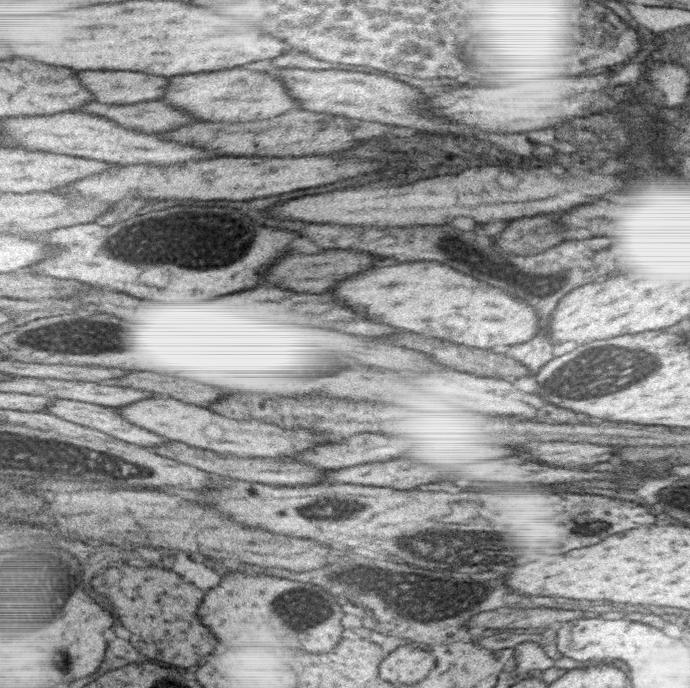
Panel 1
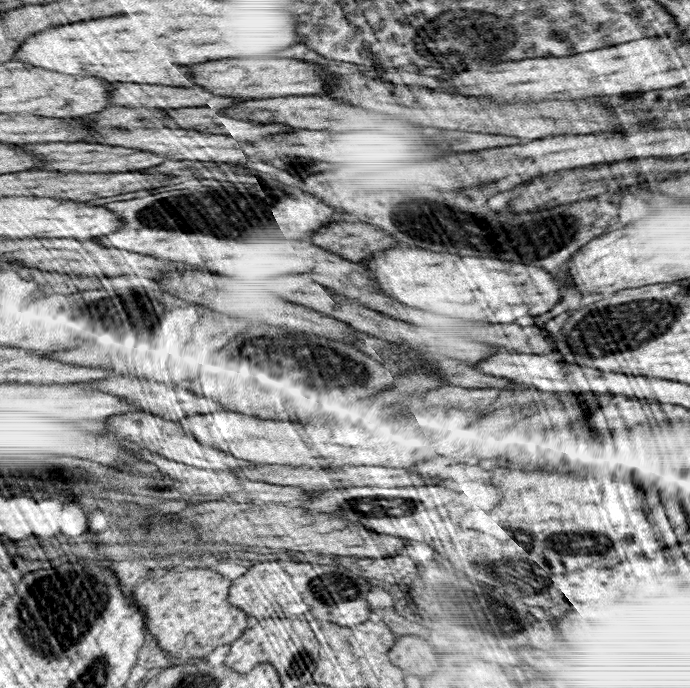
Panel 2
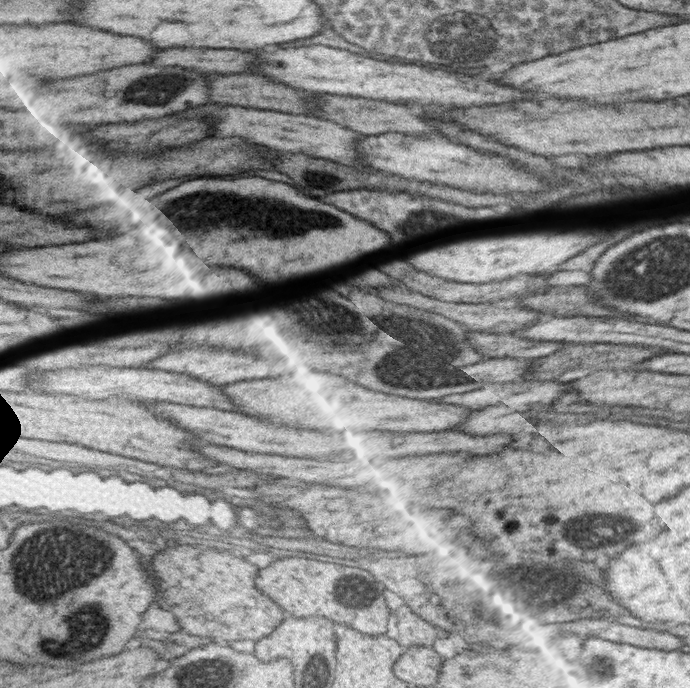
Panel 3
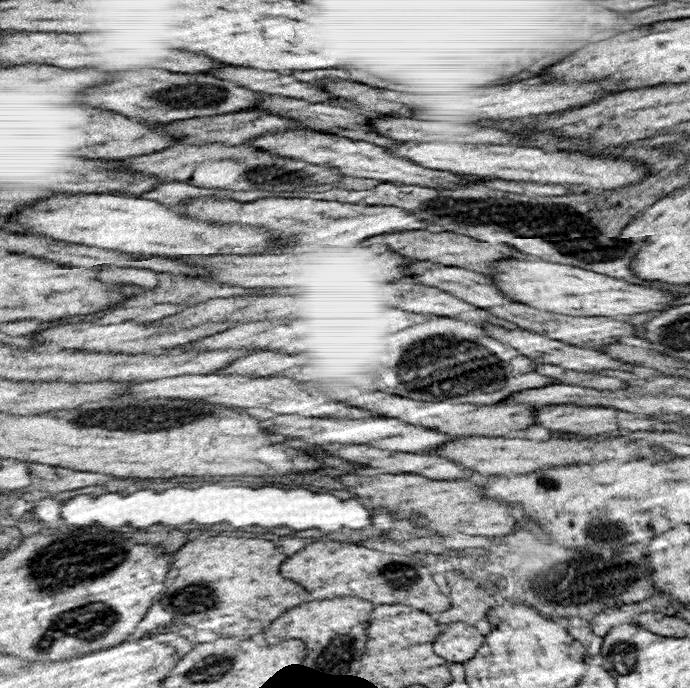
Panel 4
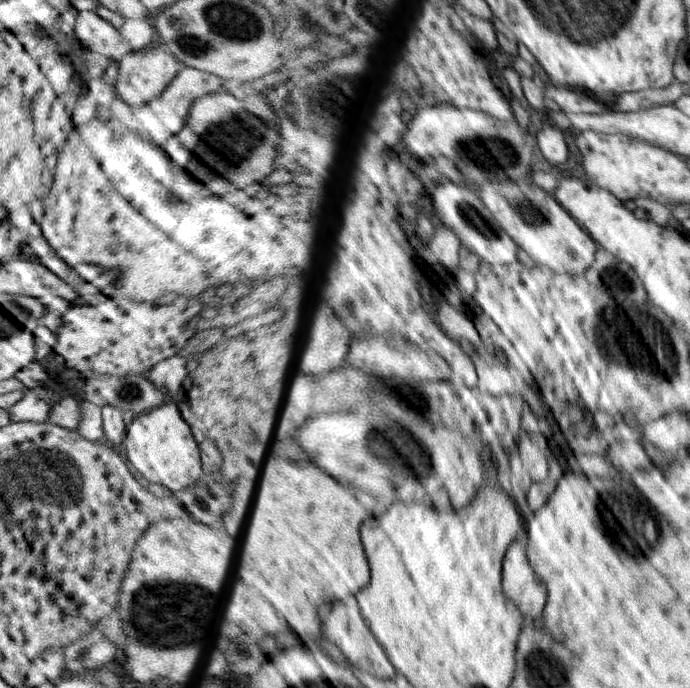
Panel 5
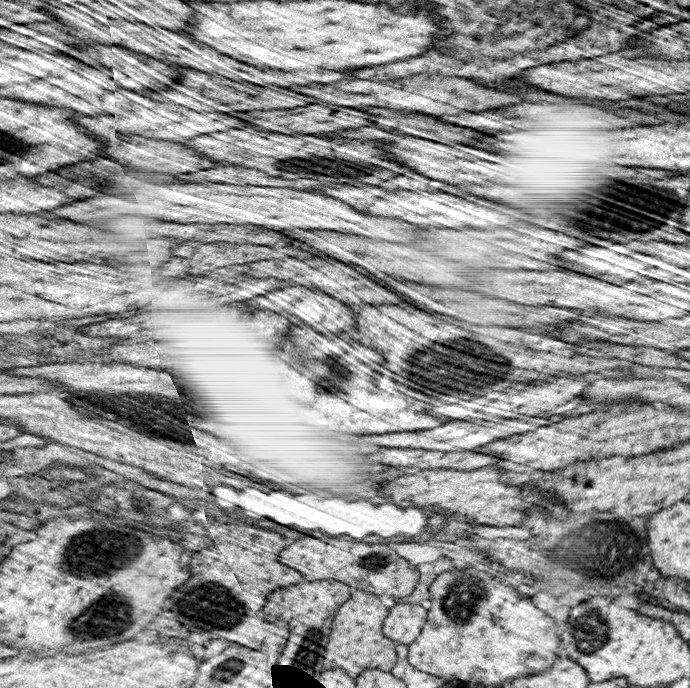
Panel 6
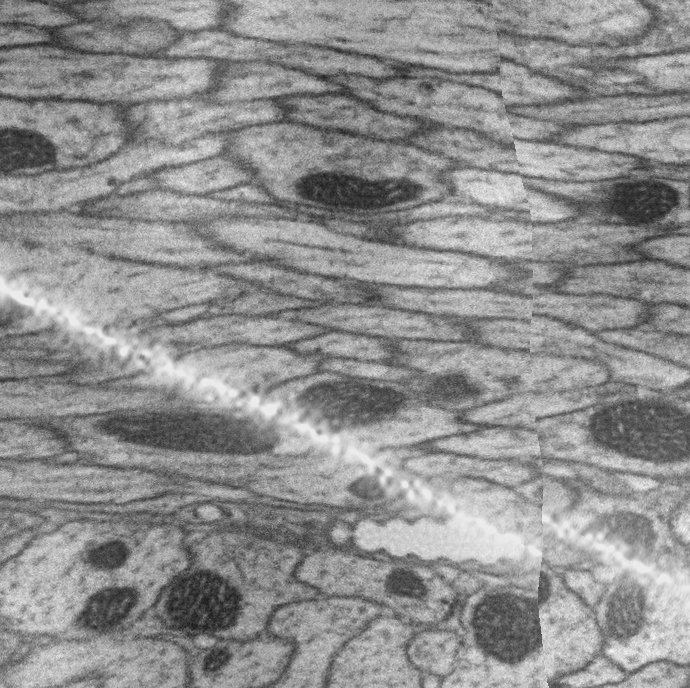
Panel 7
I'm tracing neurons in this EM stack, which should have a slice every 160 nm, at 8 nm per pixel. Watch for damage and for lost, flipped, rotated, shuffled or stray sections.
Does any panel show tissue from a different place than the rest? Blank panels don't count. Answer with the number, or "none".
5

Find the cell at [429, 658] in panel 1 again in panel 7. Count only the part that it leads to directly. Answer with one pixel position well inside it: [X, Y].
[435, 652]

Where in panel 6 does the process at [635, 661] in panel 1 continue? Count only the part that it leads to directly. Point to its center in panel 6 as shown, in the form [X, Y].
[607, 641]

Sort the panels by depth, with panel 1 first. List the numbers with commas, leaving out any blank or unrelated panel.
1, 2, 3, 4, 6, 7

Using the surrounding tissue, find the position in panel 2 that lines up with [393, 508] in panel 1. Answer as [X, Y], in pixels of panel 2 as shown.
[422, 513]

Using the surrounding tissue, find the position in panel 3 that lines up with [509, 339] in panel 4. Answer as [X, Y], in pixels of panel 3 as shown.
[482, 309]

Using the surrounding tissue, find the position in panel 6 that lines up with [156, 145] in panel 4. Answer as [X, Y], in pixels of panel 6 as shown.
[168, 136]

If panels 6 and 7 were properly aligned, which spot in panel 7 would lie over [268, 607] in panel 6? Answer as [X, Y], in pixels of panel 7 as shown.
[264, 635]

